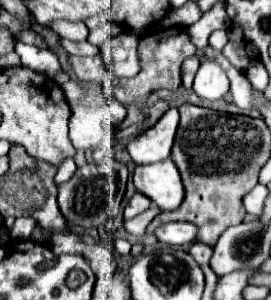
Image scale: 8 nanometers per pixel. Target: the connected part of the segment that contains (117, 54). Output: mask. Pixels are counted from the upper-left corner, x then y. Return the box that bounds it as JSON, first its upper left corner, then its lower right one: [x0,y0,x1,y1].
[101,32,139,76]

